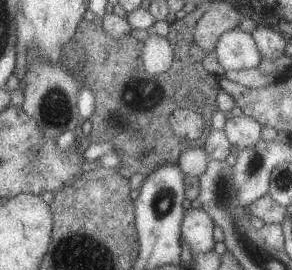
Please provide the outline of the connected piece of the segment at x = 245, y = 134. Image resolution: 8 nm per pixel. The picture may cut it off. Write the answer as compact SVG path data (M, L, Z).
M245 115L231 116L222 128L230 145L238 150L252 148L261 141L261 129L262 125Z

